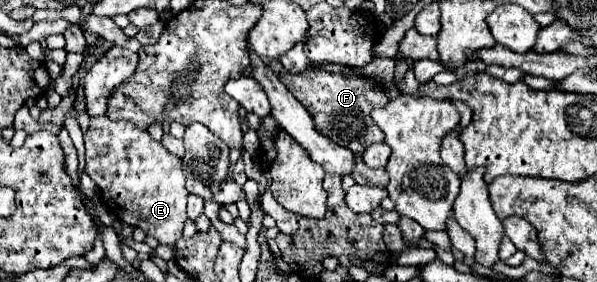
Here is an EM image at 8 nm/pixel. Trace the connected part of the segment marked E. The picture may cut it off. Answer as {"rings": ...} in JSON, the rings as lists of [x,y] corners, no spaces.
{"rings":[[[107,116],[91,118],[83,140],[87,150],[85,172],[97,184],[109,212],[117,220],[133,228],[141,228],[159,244],[175,246],[187,220],[185,206],[189,196],[181,160],[169,154],[159,142],[155,142],[149,132],[143,132],[125,120],[111,122]]]}

